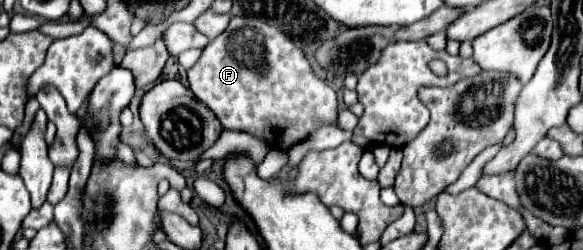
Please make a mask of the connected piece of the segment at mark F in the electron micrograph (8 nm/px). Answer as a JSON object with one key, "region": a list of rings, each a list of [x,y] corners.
{"region":[[[232,17],[228,29],[204,47],[202,57],[188,71],[188,83],[192,93],[214,111],[224,129],[250,133],[280,151],[302,143],[322,125],[332,125],[338,115],[334,89],[314,75],[304,53],[280,29],[256,17]]]}

